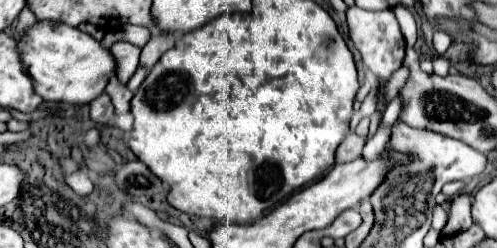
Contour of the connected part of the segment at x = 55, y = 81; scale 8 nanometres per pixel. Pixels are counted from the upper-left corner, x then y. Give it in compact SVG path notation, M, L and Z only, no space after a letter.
M51 20L37 22L29 30L27 38L17 38L17 42L21 50L23 68L31 78L35 92L49 102L65 102L73 106L89 104L105 92L107 78L117 72L117 62L113 54L103 48L99 40L67 24Z

